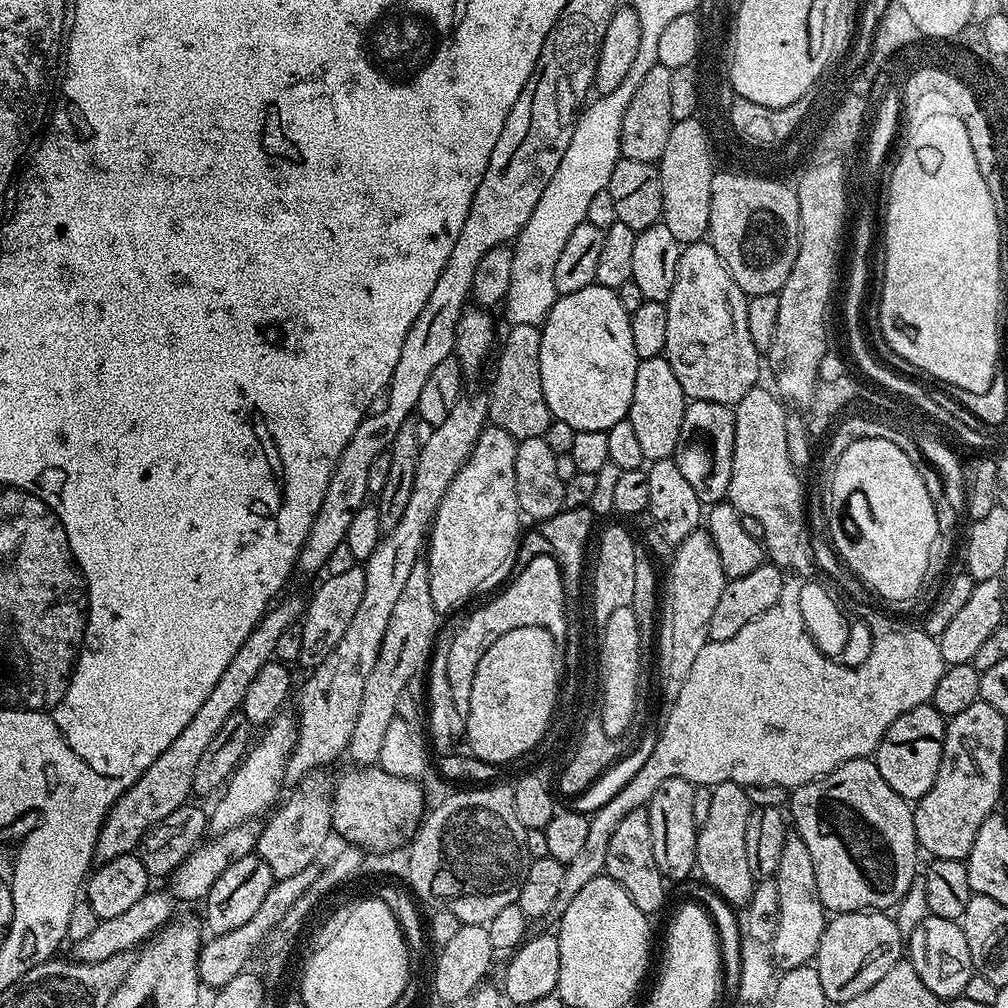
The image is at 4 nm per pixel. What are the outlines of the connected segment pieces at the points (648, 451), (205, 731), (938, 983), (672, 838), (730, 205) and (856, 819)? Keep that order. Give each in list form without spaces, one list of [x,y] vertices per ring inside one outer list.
[[[655,356],[639,361],[634,374],[634,398],[626,419],[634,426],[645,461],[666,460],[675,457],[678,430],[682,430],[686,397],[668,357]]]
[[[287,596],[269,607],[256,629],[246,638],[246,642],[238,646],[238,653],[234,654],[217,685],[210,690],[206,702],[202,702],[198,714],[194,714],[194,718],[186,722],[186,730],[182,730],[182,734],[178,734],[178,738],[174,738],[174,742],[170,742],[170,746],[166,746],[166,750],[158,754],[157,760],[150,765],[150,770],[146,770],[146,774],[142,774],[142,778],[138,778],[138,782],[134,782],[134,786],[130,786],[130,790],[126,790],[122,798],[118,798],[118,802],[114,802],[98,834],[95,859],[100,864],[135,853],[140,847],[140,840],[153,824],[162,822],[166,814],[174,814],[174,810],[189,803],[193,795],[194,769],[198,767],[198,758],[202,758],[206,746],[214,742],[214,734],[222,730],[222,722],[226,722],[230,714],[240,711],[240,703],[242,698],[246,698],[246,689],[250,682],[258,674],[258,670],[262,670],[262,666],[275,657],[282,630],[293,627],[305,613],[304,596]]]
[[[929,915],[906,938],[906,956],[911,960],[914,970],[918,970],[918,978],[926,982],[926,990],[934,994],[942,1002],[955,1000],[963,996],[966,982],[974,974],[970,946],[966,946],[966,934],[959,923],[950,918],[938,918]]]
[[[666,778],[658,790],[654,790],[654,798],[646,805],[650,818],[650,842],[654,846],[654,862],[658,862],[658,870],[669,881],[684,880],[693,875],[696,866],[696,834],[698,826],[694,822],[694,794],[697,785],[686,782],[686,778]]]
[[[720,176],[715,183],[715,200],[710,202],[707,239],[730,270],[734,282],[738,282],[738,286],[747,297],[779,293],[786,278],[790,278],[794,258],[798,258],[798,242],[800,241],[798,198],[787,183],[782,183],[779,188],[776,188],[778,183],[777,180],[773,183],[764,183],[760,180],[724,176]]]
[[[865,758],[862,760],[851,760],[842,766],[835,768],[829,776],[823,776],[821,780],[815,780],[809,784],[803,784],[800,788],[793,788],[790,792],[790,820],[794,823],[794,831],[806,842],[806,850],[810,850],[810,859],[814,862],[814,878],[818,878],[818,894],[820,901],[829,913],[839,914],[841,912],[866,912],[869,910],[892,910],[900,903],[900,900],[910,890],[910,886],[918,879],[916,872],[916,831],[914,830],[913,805],[902,799],[894,790],[890,790],[890,782],[878,774],[878,766],[875,759]]]

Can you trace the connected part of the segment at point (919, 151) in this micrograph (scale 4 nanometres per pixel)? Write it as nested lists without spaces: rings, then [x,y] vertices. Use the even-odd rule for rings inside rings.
[[[932,110],[929,114],[917,116],[912,128],[912,136],[902,140],[902,147],[904,149],[900,152],[900,157],[896,160],[896,165],[892,168],[891,178],[886,184],[886,202],[888,198],[888,209],[883,209],[882,218],[884,214],[884,285],[880,288],[880,332],[884,335],[884,340],[897,353],[895,354],[899,359],[910,362],[914,366],[918,366],[922,370],[926,370],[926,374],[933,381],[941,380],[942,382],[952,383],[956,387],[962,387],[970,392],[975,390],[983,390],[987,388],[989,380],[993,380],[993,371],[995,366],[992,364],[992,355],[994,355],[994,329],[992,328],[992,316],[994,315],[994,285],[996,282],[996,262],[994,256],[1000,247],[999,238],[999,224],[998,218],[995,217],[994,204],[990,198],[990,190],[986,190],[986,182],[982,178],[982,173],[979,170],[978,162],[975,161],[974,149],[970,144],[970,137],[966,132],[966,126],[963,125],[963,120],[954,111],[951,110]]]

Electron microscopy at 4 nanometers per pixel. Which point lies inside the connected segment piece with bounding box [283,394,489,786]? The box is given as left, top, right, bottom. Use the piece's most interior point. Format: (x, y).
(329, 700)

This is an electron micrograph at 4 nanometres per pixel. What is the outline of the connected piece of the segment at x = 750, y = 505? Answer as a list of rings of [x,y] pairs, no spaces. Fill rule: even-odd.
[[[763,386],[750,389],[734,406],[734,454],[730,470],[730,486],[727,503],[734,505],[741,516],[754,518],[762,525],[763,545],[766,556],[777,568],[787,569],[787,564],[796,560],[796,551],[800,548],[800,535],[806,532],[806,488],[800,485],[798,469],[790,462],[786,450],[786,422],[789,413],[784,412],[785,405],[775,391],[767,392]]]

